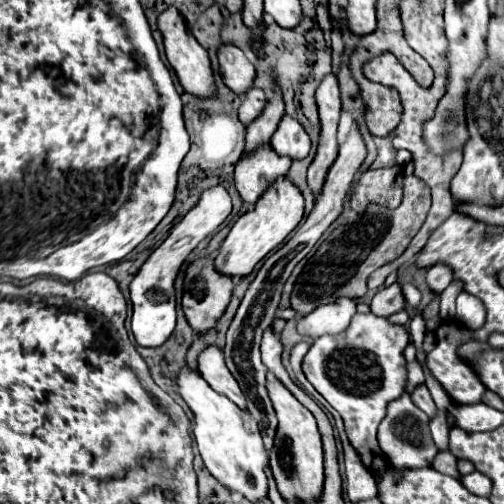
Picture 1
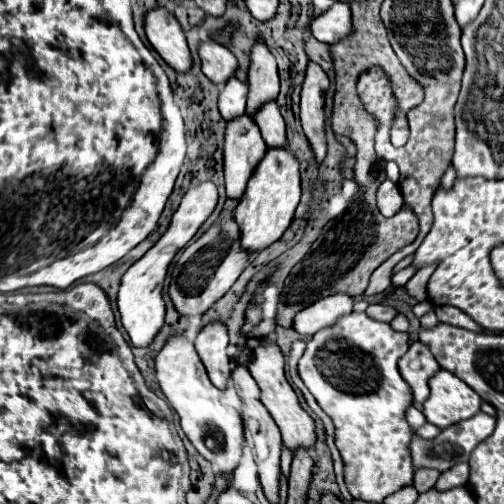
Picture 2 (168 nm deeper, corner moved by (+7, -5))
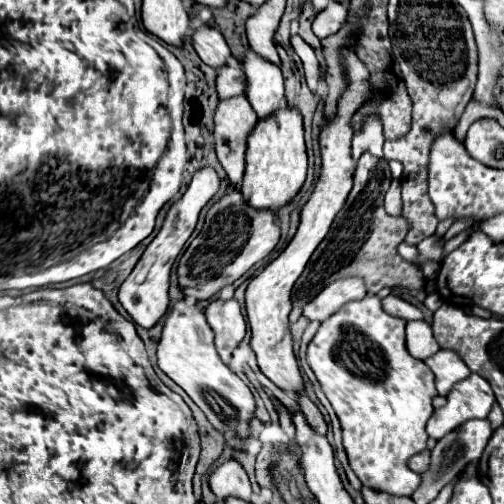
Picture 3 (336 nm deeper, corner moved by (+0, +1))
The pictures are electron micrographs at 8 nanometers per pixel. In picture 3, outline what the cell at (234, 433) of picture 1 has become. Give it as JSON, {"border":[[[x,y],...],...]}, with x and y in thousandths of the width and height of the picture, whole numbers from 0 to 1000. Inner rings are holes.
{"border":[[[355,595],[327,631],[323,663],[312,687],[315,730],[355,762],[383,798],[407,817],[411,833],[431,853],[462,853],[470,865],[490,869],[494,829],[506,810],[494,766],[435,710],[427,690],[427,663],[407,631],[407,611],[387,595]]]}

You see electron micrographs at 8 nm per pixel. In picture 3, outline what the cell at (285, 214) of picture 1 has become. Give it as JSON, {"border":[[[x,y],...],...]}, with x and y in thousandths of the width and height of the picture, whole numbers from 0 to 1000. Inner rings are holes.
{"border":[[[554,214],[530,234],[514,234],[490,270],[486,349],[478,385],[502,413],[554,417],[593,381],[609,345],[609,306],[601,278],[601,230],[589,214]]]}

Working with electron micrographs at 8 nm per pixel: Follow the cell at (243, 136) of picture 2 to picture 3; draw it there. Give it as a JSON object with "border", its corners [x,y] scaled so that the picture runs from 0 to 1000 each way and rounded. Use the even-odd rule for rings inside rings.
{"border":[[[462,190],[450,198],[435,198],[427,218],[427,298],[438,329],[450,341],[458,365],[474,365],[486,341],[486,294],[490,294],[490,262],[514,238],[506,218],[498,214],[490,190]]]}

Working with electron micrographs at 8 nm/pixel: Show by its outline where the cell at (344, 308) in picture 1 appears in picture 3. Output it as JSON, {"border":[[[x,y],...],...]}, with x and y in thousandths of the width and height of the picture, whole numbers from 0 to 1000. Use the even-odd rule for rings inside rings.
{"border":[[[692,548],[692,552],[677,552],[657,560],[653,567],[645,567],[605,611],[601,611],[601,627],[609,627],[613,635],[649,635],[661,619],[669,619],[681,603],[688,603],[692,595],[716,595],[728,583],[724,575],[724,560],[712,548]]]}

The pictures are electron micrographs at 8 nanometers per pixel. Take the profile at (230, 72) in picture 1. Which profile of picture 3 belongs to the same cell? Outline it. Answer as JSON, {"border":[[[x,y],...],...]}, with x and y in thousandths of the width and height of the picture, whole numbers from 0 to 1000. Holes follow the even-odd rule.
{"border":[[[399,52],[379,67],[383,95],[391,111],[419,135],[438,135],[458,115],[458,99],[450,95],[450,83],[442,79],[438,63],[423,52]]]}

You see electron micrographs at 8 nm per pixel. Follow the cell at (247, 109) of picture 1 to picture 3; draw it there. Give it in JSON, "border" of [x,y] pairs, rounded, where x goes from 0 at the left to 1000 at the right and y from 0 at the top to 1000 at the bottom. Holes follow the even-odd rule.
{"border":[[[442,131],[431,139],[427,171],[438,198],[450,198],[454,190],[474,190],[482,187],[482,143],[470,131]]]}

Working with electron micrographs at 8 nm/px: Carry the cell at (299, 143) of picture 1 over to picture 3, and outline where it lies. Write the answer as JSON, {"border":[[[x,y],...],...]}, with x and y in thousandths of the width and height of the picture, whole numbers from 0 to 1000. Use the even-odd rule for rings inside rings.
{"border":[[[486,99],[478,119],[486,147],[486,190],[514,234],[534,230],[546,214],[565,210],[565,175],[558,139],[506,99]]]}

